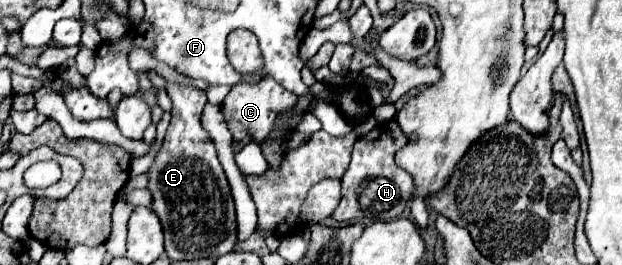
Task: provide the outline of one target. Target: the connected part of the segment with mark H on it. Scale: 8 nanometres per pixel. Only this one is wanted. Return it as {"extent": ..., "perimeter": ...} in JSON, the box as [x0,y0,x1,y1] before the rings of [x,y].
{"extent":[333,120,413,220],"perimeter":[[[395,120],[377,124],[369,134],[361,136],[353,148],[351,164],[343,174],[343,198],[333,212],[335,220],[373,218],[373,220],[395,220],[403,214],[413,196],[413,178],[407,170],[397,166],[395,154],[405,146],[405,134]]]}

